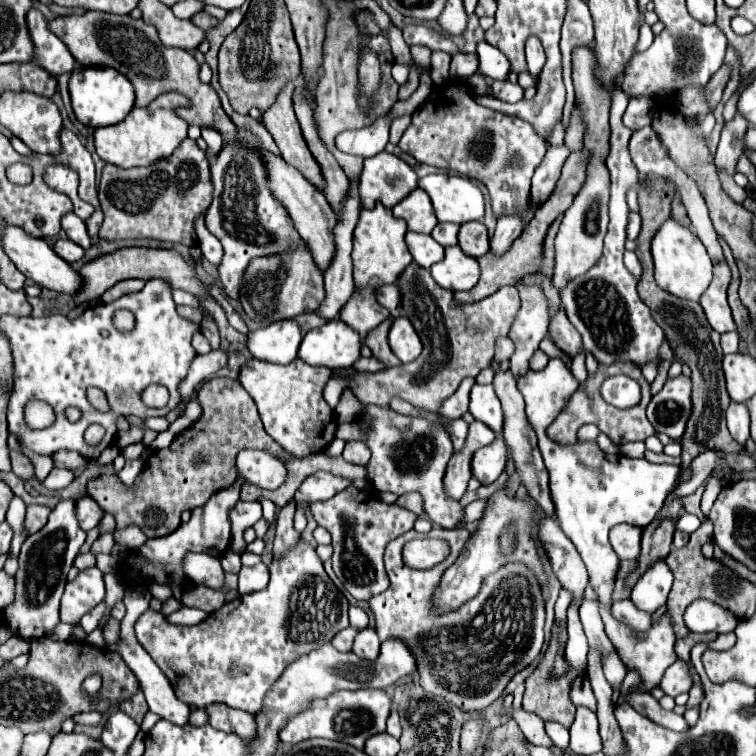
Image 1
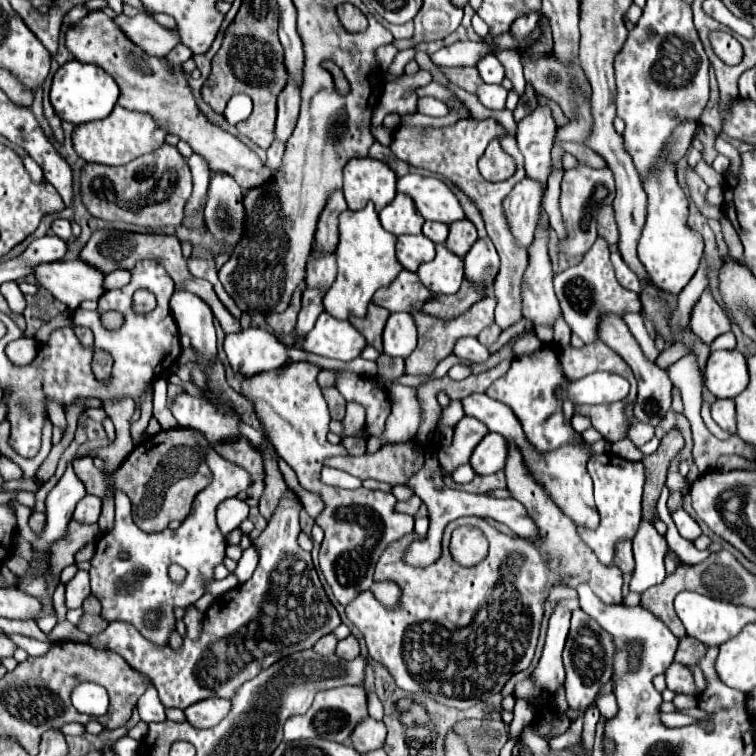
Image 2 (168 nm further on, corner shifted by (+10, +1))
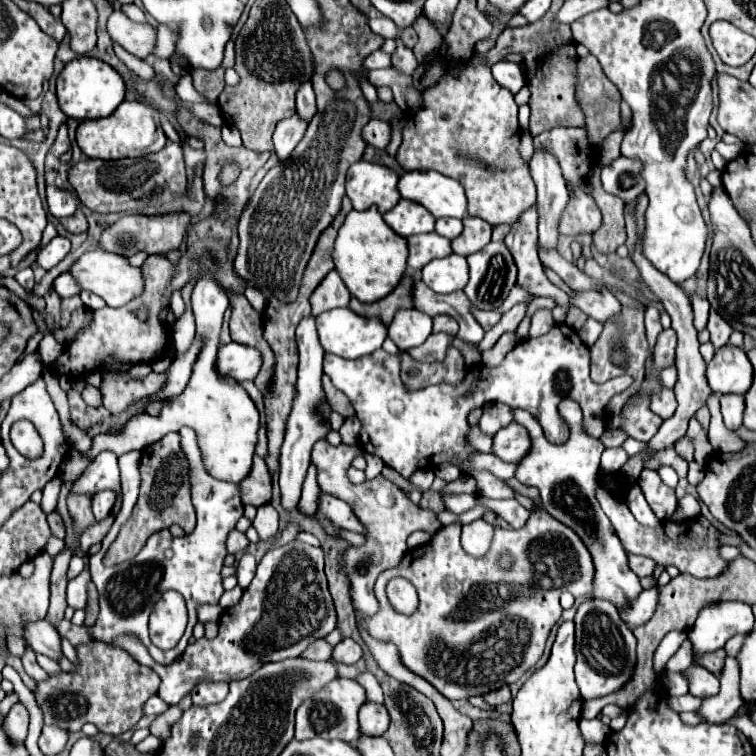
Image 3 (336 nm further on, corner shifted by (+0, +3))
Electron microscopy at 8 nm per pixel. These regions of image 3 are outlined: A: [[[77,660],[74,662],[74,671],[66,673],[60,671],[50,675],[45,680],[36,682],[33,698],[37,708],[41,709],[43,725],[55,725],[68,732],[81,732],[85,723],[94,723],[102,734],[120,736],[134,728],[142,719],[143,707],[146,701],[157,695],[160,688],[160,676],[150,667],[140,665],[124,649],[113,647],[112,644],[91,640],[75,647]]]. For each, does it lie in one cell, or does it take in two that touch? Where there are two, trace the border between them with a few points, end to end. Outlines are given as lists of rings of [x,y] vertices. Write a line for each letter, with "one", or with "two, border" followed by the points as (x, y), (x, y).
A: one

